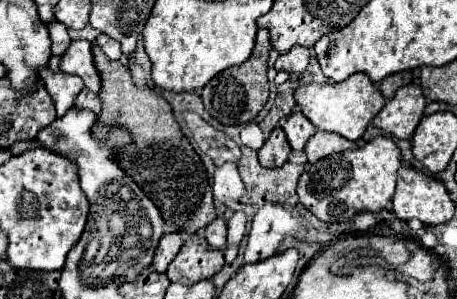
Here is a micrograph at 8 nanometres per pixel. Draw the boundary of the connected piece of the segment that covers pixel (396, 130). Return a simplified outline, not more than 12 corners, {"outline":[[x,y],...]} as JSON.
{"outline":[[419,85],[401,87],[373,125],[411,139],[425,111]]}

